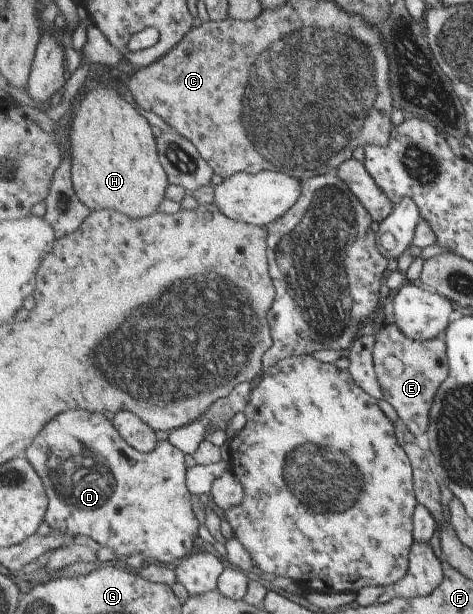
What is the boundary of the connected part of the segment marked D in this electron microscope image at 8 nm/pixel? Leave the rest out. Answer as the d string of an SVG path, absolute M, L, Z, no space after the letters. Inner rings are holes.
M64 411L60 413L58 417L54 417L44 429L42 433L36 437L36 441L32 443L32 447L28 449L28 459L30 463L34 465L36 471L38 471L44 485L46 485L48 497L50 503L48 506L47 516L45 517L46 523L53 530L61 533L70 533L70 535L85 535L90 537L102 547L110 547L117 553L118 562L124 557L134 554L142 554L149 562L158 562L162 564L168 564L175 566L179 560L184 560L184 557L188 557L190 553L196 551L194 547L194 536L198 536L198 519L192 511L192 493L188 489L187 485L187 467L184 462L184 451L178 449L174 443L170 443L170 440L160 440L154 451L150 453L140 453L137 449L134 449L120 435L120 431L116 429L113 420L108 419L106 415L102 413L90 413L90 411Z

